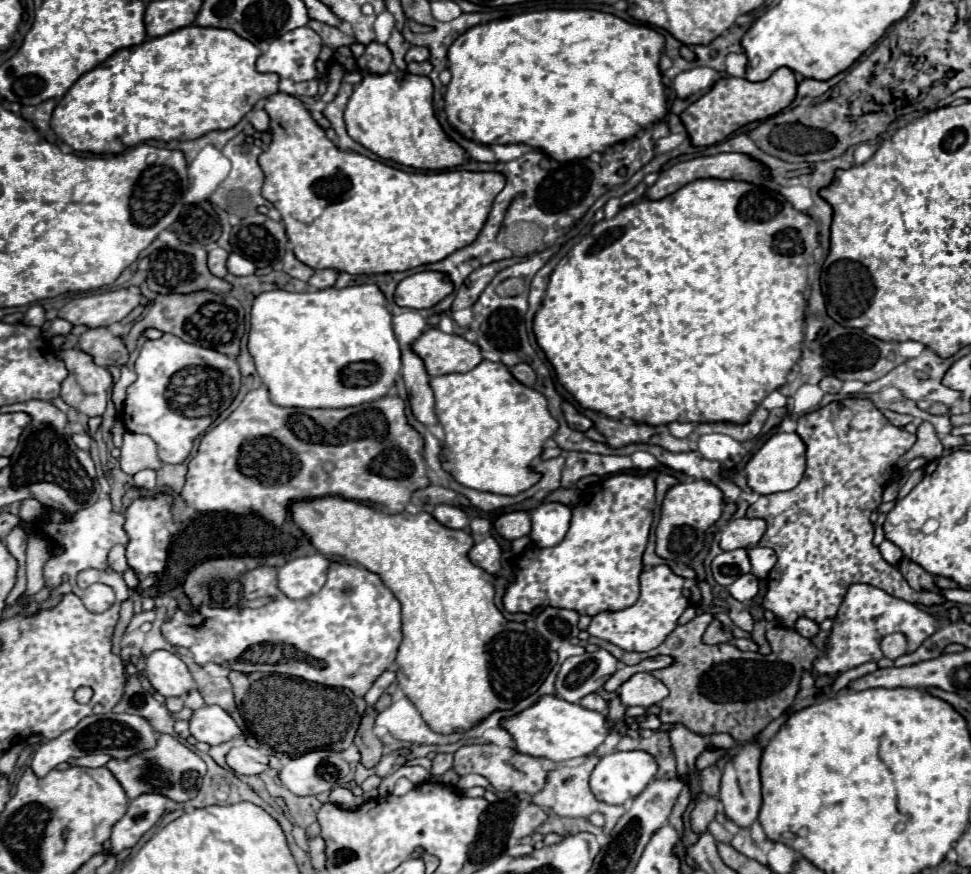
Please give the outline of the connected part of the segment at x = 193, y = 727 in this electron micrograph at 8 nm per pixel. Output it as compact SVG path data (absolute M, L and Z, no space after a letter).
M204 706L194 710L194 716L190 718L190 732L198 742L206 742L210 746L228 742L232 738L246 738L232 716L220 706Z

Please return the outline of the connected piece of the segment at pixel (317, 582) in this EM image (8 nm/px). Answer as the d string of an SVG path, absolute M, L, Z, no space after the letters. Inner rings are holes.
M313 548L289 559L282 568L278 568L280 592L292 600L318 592L322 584L326 584L328 564L328 558Z

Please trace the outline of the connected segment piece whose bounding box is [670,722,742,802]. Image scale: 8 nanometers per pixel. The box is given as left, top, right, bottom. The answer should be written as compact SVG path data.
M670 724L670 740L676 750L676 778L686 780L686 786L692 790L692 800L700 802L702 792L700 792L700 770L696 768L696 758L708 748L740 748L742 744L736 742L730 734L724 732L714 732L714 736L698 736L696 732L690 732L682 724Z

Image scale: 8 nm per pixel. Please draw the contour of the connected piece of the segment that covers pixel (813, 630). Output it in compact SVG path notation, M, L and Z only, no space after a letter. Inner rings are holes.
M800 618L800 620L796 622L796 632L800 632L800 634L806 636L806 638L814 638L814 636L820 632L820 626L818 626L814 620Z

